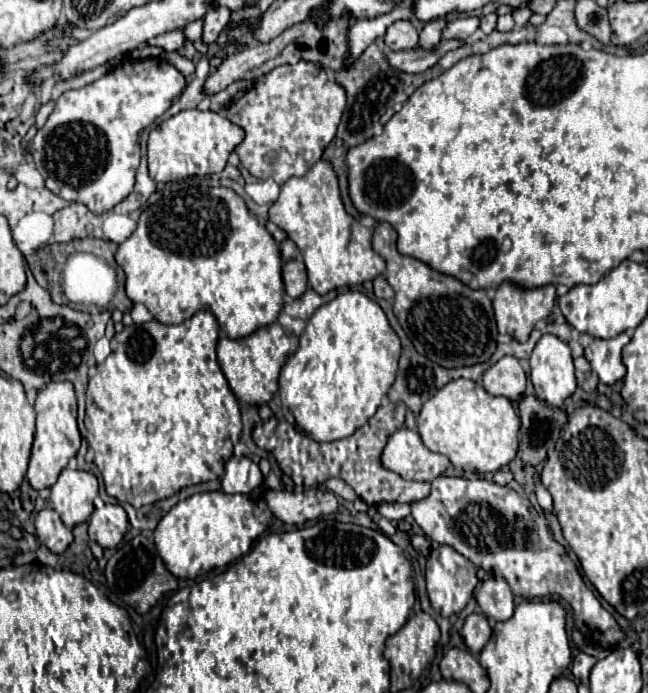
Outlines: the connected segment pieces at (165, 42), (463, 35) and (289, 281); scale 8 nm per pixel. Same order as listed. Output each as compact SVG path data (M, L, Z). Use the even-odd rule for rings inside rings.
M171 31L171 33L159 35L157 39L151 39L151 41L145 43L145 45L157 45L157 47L161 47L161 49L165 49L165 51L177 51L177 49L183 45L183 41L185 41L185 37L183 37L181 31Z
M465 17L465 19L453 19L447 23L447 27L443 29L443 37L445 39L469 39L475 29L479 27L479 19L477 17Z
M301 257L283 263L283 285L285 293L293 299L301 297L303 291L307 289L307 271Z

